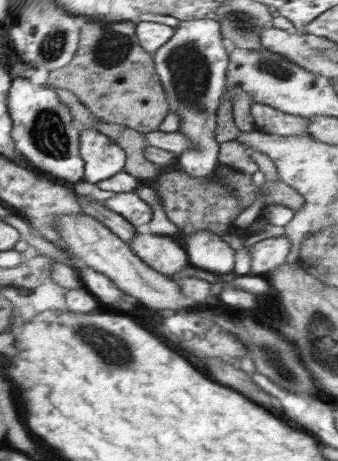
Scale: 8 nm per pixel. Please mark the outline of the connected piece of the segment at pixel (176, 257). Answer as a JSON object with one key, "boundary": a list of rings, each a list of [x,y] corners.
{"boundary":[[[136,233],[136,238],[129,242],[129,250],[145,266],[164,276],[174,274],[186,264],[184,250],[164,235]]]}

